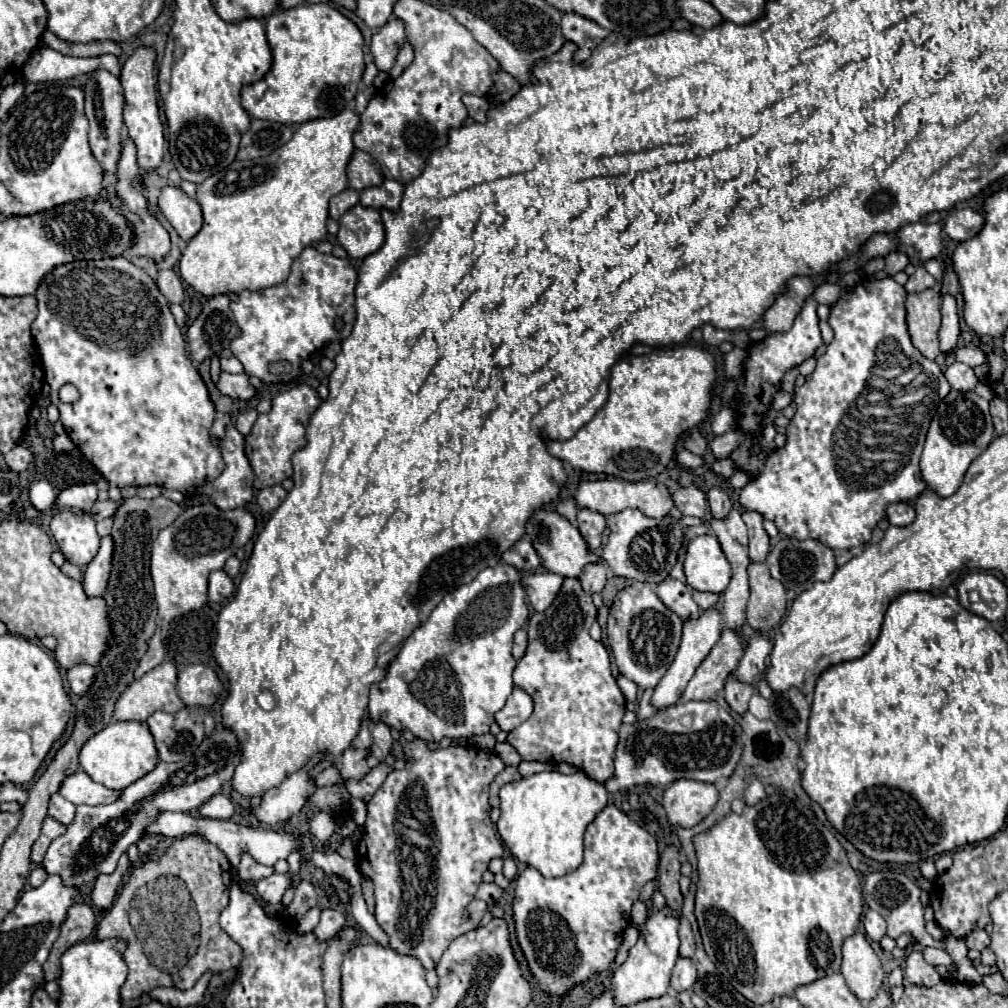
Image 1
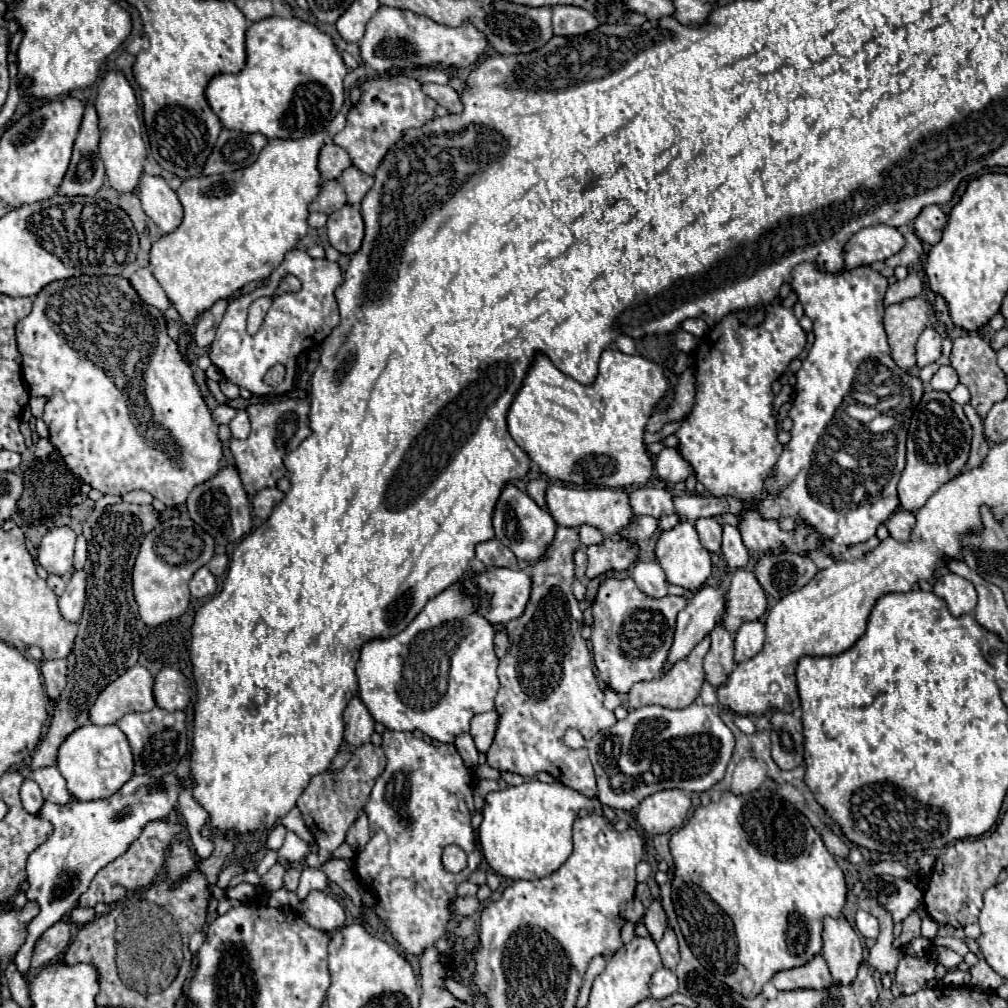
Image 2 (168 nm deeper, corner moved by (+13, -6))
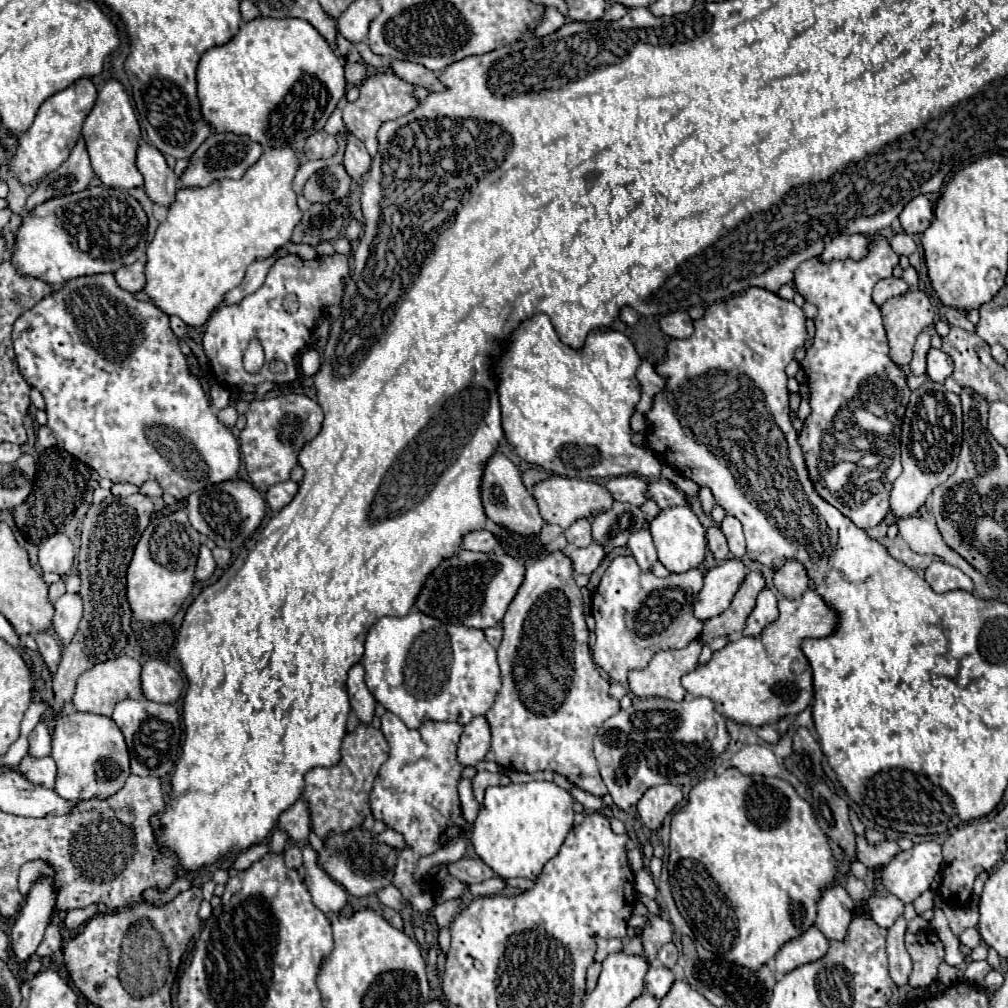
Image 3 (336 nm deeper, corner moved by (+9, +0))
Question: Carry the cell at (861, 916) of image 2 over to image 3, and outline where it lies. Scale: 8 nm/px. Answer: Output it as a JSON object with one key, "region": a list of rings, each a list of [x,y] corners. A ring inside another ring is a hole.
{"region":[[[885,895],[885,897],[871,897],[867,901],[869,911],[879,927],[891,927],[897,917],[903,915],[903,903],[895,895]]]}

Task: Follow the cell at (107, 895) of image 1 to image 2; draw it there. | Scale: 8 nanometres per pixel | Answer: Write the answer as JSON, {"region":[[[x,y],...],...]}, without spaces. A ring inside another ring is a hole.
{"region":[[[75,907],[75,909],[71,911],[71,921],[77,923],[77,925],[85,925],[85,923],[89,923],[93,917],[95,917],[95,911],[93,911],[91,907],[85,907],[85,909]]]}

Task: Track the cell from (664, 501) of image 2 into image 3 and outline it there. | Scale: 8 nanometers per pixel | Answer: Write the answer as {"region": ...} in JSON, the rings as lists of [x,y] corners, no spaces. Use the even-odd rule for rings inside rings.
{"region":[[[633,475],[609,477],[605,483],[605,489],[613,495],[615,501],[627,501],[633,505],[643,505],[647,501],[645,497],[647,483],[641,477],[633,477]]]}

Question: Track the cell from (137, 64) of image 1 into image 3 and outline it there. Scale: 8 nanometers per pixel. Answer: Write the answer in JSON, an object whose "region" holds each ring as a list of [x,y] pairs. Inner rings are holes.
{"region":[[[111,79],[99,91],[97,103],[83,123],[81,137],[85,141],[93,171],[103,185],[121,187],[121,189],[133,189],[143,185],[143,175],[135,167],[135,151],[141,141],[141,131],[139,131],[139,123],[133,113],[129,95],[119,81]]]}

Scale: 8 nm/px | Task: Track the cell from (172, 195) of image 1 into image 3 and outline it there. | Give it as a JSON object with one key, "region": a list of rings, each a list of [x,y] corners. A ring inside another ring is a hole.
{"region":[[[141,143],[137,149],[137,169],[145,179],[145,191],[151,201],[167,207],[177,193],[177,177],[167,167],[165,157],[151,143]]]}

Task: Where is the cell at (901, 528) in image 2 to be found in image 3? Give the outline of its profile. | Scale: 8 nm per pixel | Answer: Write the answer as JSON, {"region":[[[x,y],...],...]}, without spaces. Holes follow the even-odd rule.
{"region":[[[919,515],[913,517],[905,517],[897,521],[899,533],[901,537],[907,541],[907,545],[915,551],[915,553],[925,553],[925,555],[937,555],[941,557],[945,563],[959,567],[963,573],[967,573],[973,583],[975,583],[975,593],[979,597],[995,597],[995,593],[989,589],[987,579],[977,573],[961,555],[957,555],[955,551],[949,549],[949,545],[943,541],[941,533],[937,531],[937,525],[933,519],[921,519]]]}

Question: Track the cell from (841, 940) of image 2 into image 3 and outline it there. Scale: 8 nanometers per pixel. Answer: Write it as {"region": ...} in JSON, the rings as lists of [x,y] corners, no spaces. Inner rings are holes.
{"region":[[[835,881],[831,887],[825,887],[817,901],[817,919],[815,925],[829,939],[843,939],[847,933],[847,925],[853,917],[855,903],[845,891],[845,887]]]}

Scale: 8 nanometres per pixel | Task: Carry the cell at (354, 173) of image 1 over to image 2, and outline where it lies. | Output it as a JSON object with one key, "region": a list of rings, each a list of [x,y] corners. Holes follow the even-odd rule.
{"region":[[[331,139],[325,141],[321,153],[319,153],[319,169],[325,181],[333,181],[339,179],[341,173],[345,169],[349,169],[349,165],[353,165],[351,157],[345,153],[345,149],[337,147]]]}

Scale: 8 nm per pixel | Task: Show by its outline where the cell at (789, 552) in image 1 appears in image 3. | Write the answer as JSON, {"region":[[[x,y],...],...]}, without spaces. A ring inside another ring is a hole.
{"region":[[[789,559],[775,573],[773,583],[775,583],[775,589],[783,597],[787,597],[787,599],[801,599],[801,595],[809,589],[809,575],[807,575],[805,567],[799,561]]]}

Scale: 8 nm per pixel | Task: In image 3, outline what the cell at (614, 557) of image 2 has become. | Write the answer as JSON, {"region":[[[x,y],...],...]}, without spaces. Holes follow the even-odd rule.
{"region":[[[595,541],[589,547],[573,549],[569,553],[569,559],[573,561],[573,571],[575,573],[583,573],[583,575],[591,575],[599,567],[599,563],[601,563],[603,557],[605,557],[605,551]]]}

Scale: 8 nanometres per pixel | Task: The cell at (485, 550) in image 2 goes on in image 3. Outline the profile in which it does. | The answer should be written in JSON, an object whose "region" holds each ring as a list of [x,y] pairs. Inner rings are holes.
{"region":[[[481,529],[481,531],[471,531],[469,535],[463,537],[463,543],[461,543],[463,549],[481,551],[481,553],[489,553],[489,551],[493,551],[497,545],[499,545],[497,539],[495,539],[489,531],[485,531],[485,529]]]}

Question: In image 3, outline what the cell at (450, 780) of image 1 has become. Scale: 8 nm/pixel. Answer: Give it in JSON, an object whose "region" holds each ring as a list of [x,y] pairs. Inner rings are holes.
{"region":[[[385,711],[381,717],[381,731],[391,751],[387,763],[381,767],[373,783],[371,809],[375,819],[381,819],[391,829],[403,833],[407,841],[407,847],[399,851],[393,885],[409,899],[417,911],[429,911],[435,905],[433,883],[415,881],[413,869],[419,857],[435,853],[437,849],[445,847],[449,839],[467,831],[467,821],[461,815],[457,797],[457,783],[463,771],[463,765],[457,761],[457,743],[463,725],[425,719],[421,727],[407,729],[397,715]]]}

